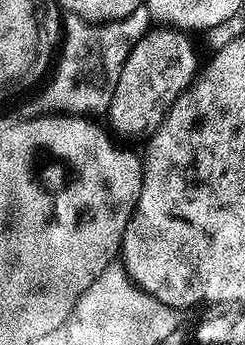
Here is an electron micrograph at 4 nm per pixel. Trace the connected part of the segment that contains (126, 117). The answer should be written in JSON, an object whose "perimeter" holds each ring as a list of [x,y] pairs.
{"perimeter":[[[159,25],[143,34],[141,41],[133,45],[133,53],[129,53],[121,77],[117,77],[117,89],[109,108],[109,127],[116,136],[128,135],[131,139],[142,140],[152,135],[163,123],[169,109],[195,83],[201,63],[199,65],[195,56],[191,39],[188,32]]]}

